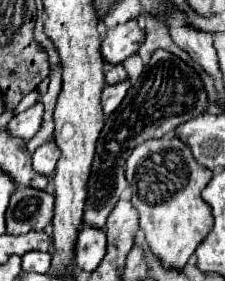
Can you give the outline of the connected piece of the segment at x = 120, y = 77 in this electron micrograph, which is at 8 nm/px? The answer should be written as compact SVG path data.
M108 66L106 68L106 84L118 84L126 80L126 70L124 66Z

